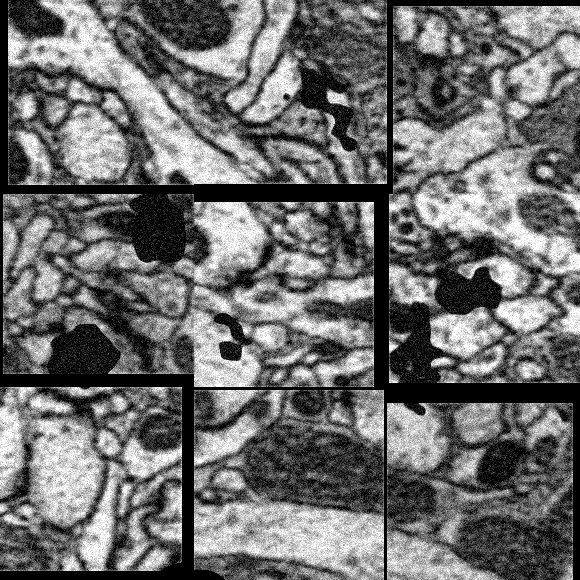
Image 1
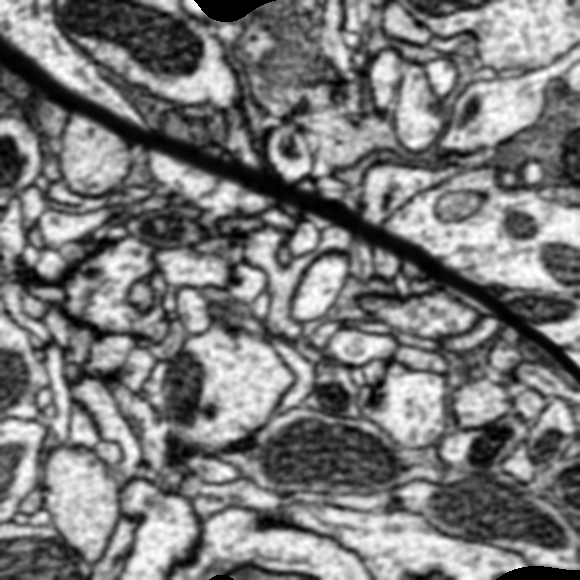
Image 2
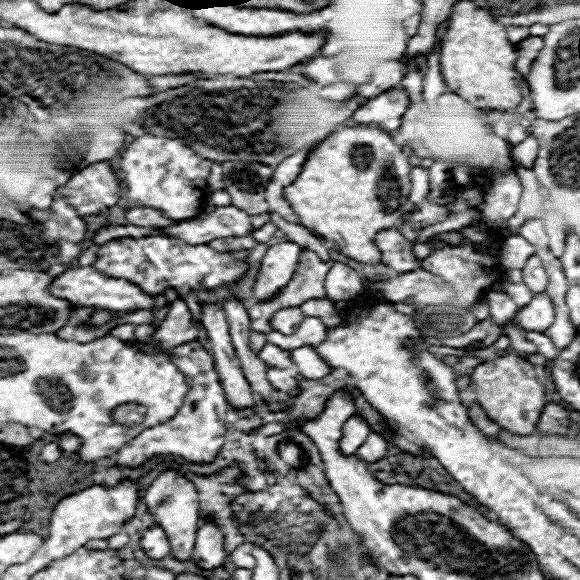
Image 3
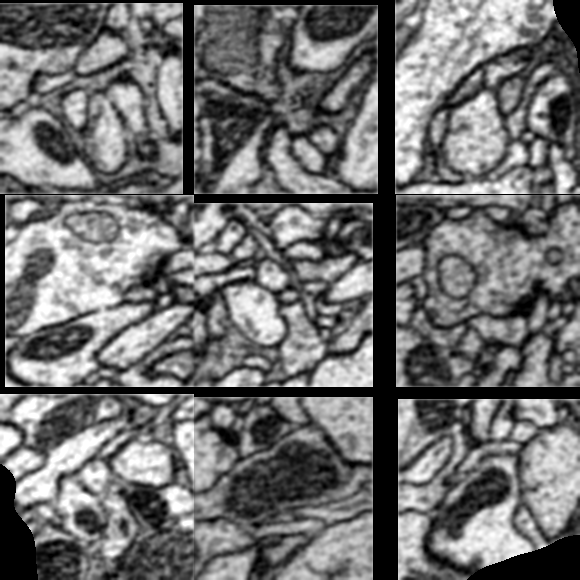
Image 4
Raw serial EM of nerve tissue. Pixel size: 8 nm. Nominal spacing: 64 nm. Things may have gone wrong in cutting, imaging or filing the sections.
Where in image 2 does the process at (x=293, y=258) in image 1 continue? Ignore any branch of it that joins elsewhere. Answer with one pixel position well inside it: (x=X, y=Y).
(x=306, y=239)

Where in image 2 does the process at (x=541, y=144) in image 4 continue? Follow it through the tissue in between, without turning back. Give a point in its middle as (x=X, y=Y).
(x=33, y=204)

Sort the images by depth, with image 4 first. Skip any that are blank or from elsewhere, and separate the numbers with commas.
4, 2, 3, 1

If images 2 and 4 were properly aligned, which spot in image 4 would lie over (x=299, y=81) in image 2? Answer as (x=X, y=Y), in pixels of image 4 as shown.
(x=213, y=77)

